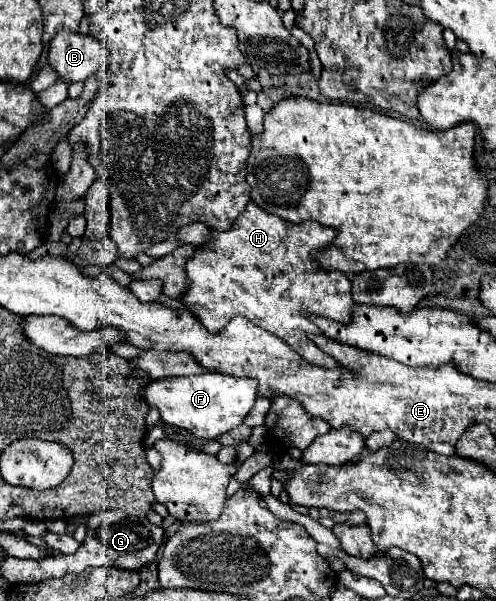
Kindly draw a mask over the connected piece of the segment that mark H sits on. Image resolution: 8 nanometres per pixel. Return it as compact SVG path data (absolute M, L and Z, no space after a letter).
M250 202L246 212L242 212L228 230L210 230L210 238L188 258L188 288L180 302L212 334L242 314L252 324L284 340L302 358L308 356L322 368L336 368L336 362L324 352L318 352L318 348L310 344L310 338L306 338L308 334L320 334L308 320L312 314L336 322L350 320L354 302L348 276L342 272L324 272L310 258L314 252L328 248L336 234L336 230L314 220L298 224L286 222Z

